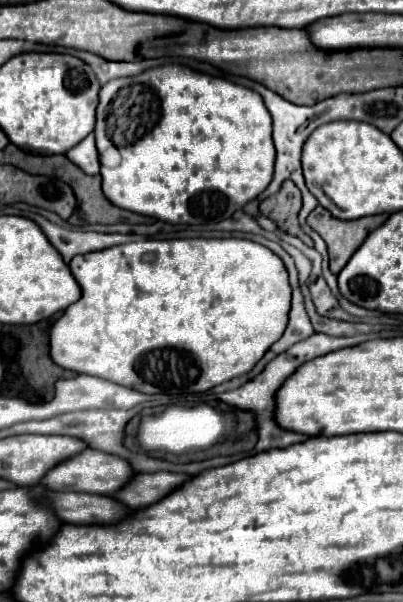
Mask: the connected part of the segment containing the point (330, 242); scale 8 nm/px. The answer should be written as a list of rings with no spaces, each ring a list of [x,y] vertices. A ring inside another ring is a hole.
[[[317,206],[307,224],[327,242],[329,258],[331,258],[331,272],[339,274],[339,270],[349,262],[353,252],[363,244],[363,240],[373,232],[377,226],[385,222],[387,214],[377,216],[363,216],[357,220],[339,220],[329,214],[323,206]]]

